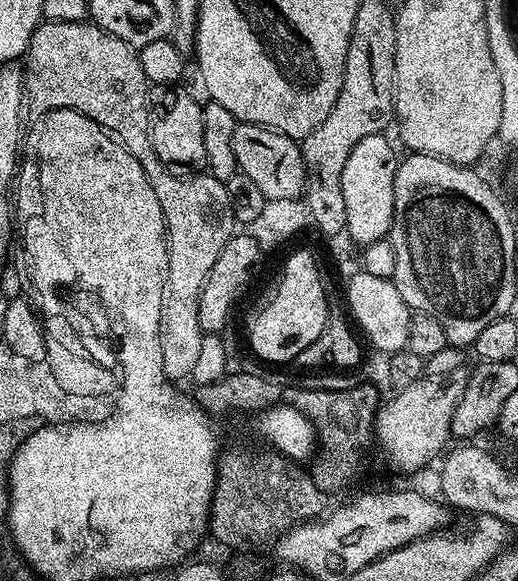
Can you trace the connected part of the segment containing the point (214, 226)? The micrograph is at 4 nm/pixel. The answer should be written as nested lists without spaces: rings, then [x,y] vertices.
[[[42,21],[37,27],[37,31],[31,36],[29,41],[29,49],[25,51],[23,59],[23,81],[25,83],[25,97],[27,99],[28,109],[41,110],[40,112],[48,112],[50,110],[77,110],[83,116],[87,116],[91,120],[95,120],[95,124],[99,124],[109,134],[112,134],[123,148],[127,148],[127,152],[131,152],[131,156],[135,156],[135,160],[139,160],[139,164],[143,168],[143,172],[149,178],[152,187],[155,188],[155,196],[159,196],[159,204],[163,208],[163,216],[165,217],[165,239],[167,240],[167,280],[165,281],[165,291],[163,292],[163,308],[161,309],[161,348],[165,352],[165,366],[168,367],[169,374],[180,375],[193,367],[194,359],[197,358],[197,351],[203,348],[203,340],[205,334],[199,324],[199,296],[203,284],[207,280],[207,276],[211,272],[211,268],[215,264],[215,260],[219,260],[219,252],[223,252],[223,248],[227,244],[227,240],[233,237],[235,233],[235,219],[233,209],[231,208],[231,200],[229,199],[229,188],[226,183],[221,182],[218,178],[213,177],[208,172],[193,172],[190,178],[176,178],[176,173],[170,172],[165,163],[159,160],[159,156],[153,147],[153,141],[149,135],[149,92],[150,83],[146,82],[143,76],[143,70],[137,59],[134,47],[127,45],[123,40],[119,40],[115,36],[111,36],[107,32],[103,32],[98,26],[84,22],[47,22]]]

